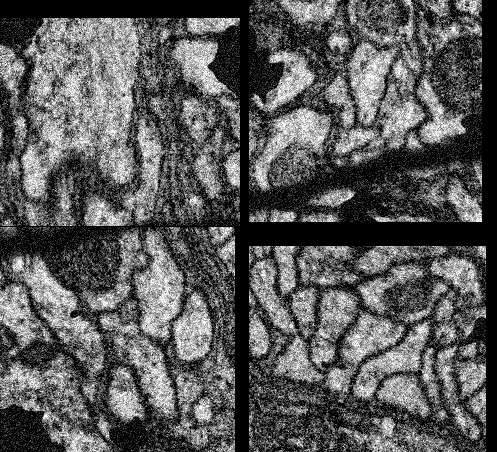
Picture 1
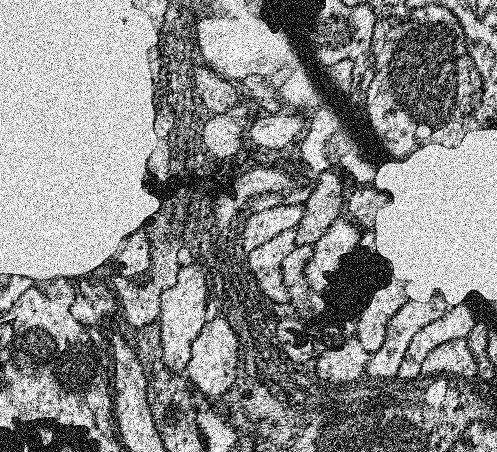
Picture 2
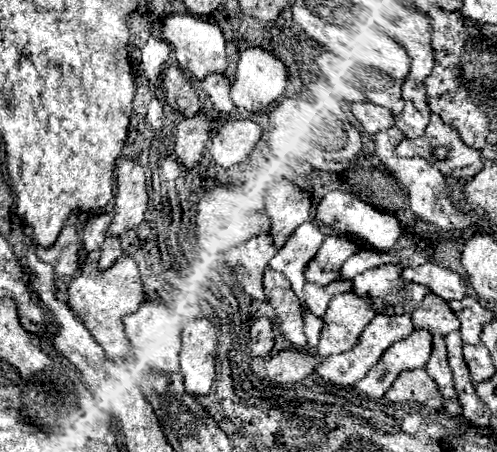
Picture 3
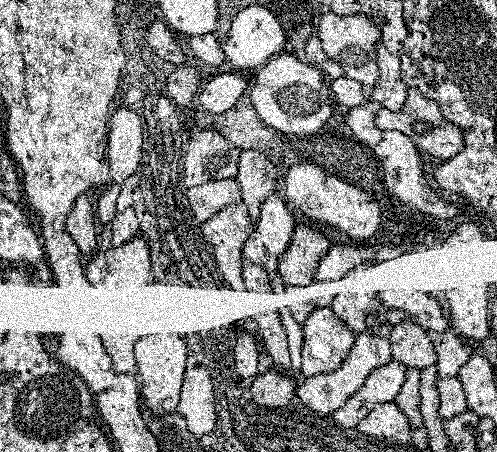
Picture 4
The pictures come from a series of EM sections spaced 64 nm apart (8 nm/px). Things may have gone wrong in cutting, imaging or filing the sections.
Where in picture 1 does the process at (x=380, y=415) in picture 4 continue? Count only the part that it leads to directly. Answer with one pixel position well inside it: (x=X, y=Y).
(x=402, y=391)

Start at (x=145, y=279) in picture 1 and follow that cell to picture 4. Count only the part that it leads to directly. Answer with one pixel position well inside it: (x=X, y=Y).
(x=161, y=355)

